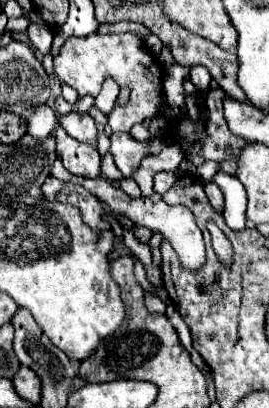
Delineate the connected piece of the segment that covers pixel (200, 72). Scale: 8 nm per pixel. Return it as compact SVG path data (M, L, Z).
M191 67L191 69L189 69L189 79L191 79L201 91L207 91L209 81L211 81L211 75L207 73L205 67Z

